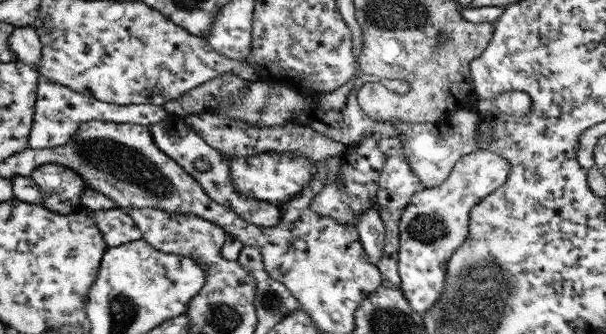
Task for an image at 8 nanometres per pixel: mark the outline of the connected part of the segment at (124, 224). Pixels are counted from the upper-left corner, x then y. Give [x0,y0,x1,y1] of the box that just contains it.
[85,208,142,248]

